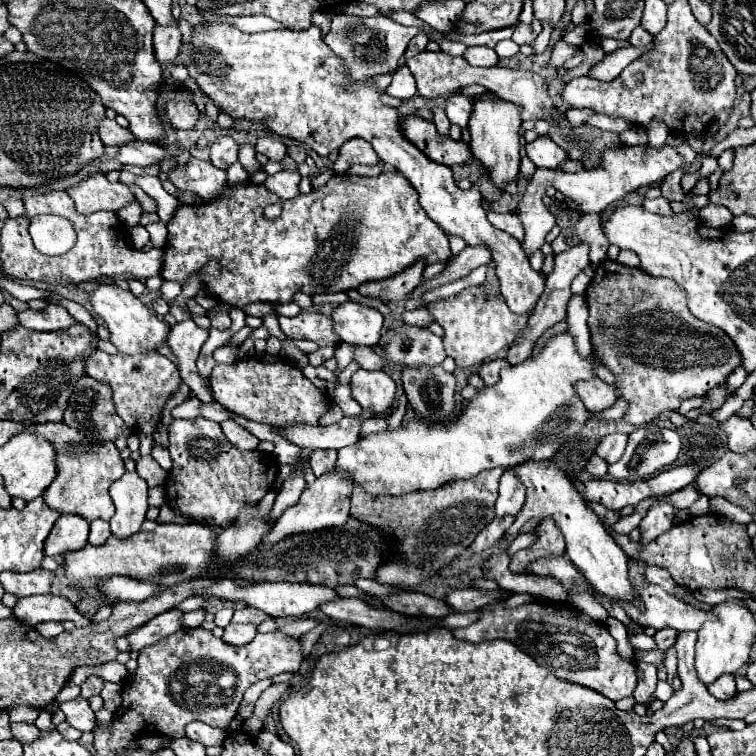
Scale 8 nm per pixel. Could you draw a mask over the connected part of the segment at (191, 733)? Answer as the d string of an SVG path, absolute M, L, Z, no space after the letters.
M192 721L192 725L188 725L188 729L186 729L186 737L202 743L206 747L210 747L210 745L222 747L226 741L226 731L216 729L216 727L208 727L202 721Z

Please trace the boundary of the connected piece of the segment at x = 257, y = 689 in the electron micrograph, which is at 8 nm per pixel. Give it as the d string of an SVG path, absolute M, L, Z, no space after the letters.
M262 679L262 681L254 683L250 689L246 689L246 693L244 693L244 699L242 699L242 705L256 703L256 701L258 701L258 697L262 695L262 691L264 691L266 687L270 687L270 685L272 685L272 681L270 681L270 679Z

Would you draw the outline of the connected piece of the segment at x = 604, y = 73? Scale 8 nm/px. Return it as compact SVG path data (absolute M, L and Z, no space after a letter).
M654 41L646 47L634 47L634 45L628 45L628 47L622 47L622 49L616 49L614 53L610 53L602 63L598 63L596 67L592 67L588 71L590 77L594 79L602 79L602 81L610 81L614 77L618 77L622 73L622 69L632 63L636 57L640 57L642 53L648 53L654 49Z

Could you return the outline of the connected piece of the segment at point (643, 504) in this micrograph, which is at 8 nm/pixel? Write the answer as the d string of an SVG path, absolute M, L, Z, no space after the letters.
M650 499L640 501L640 503L636 505L634 515L630 515L630 517L622 517L622 521L618 521L618 523L616 523L616 533L630 533L634 527L638 527L638 523L642 521L642 517L644 517L644 513L646 513L648 505L652 505L652 501L650 501Z

